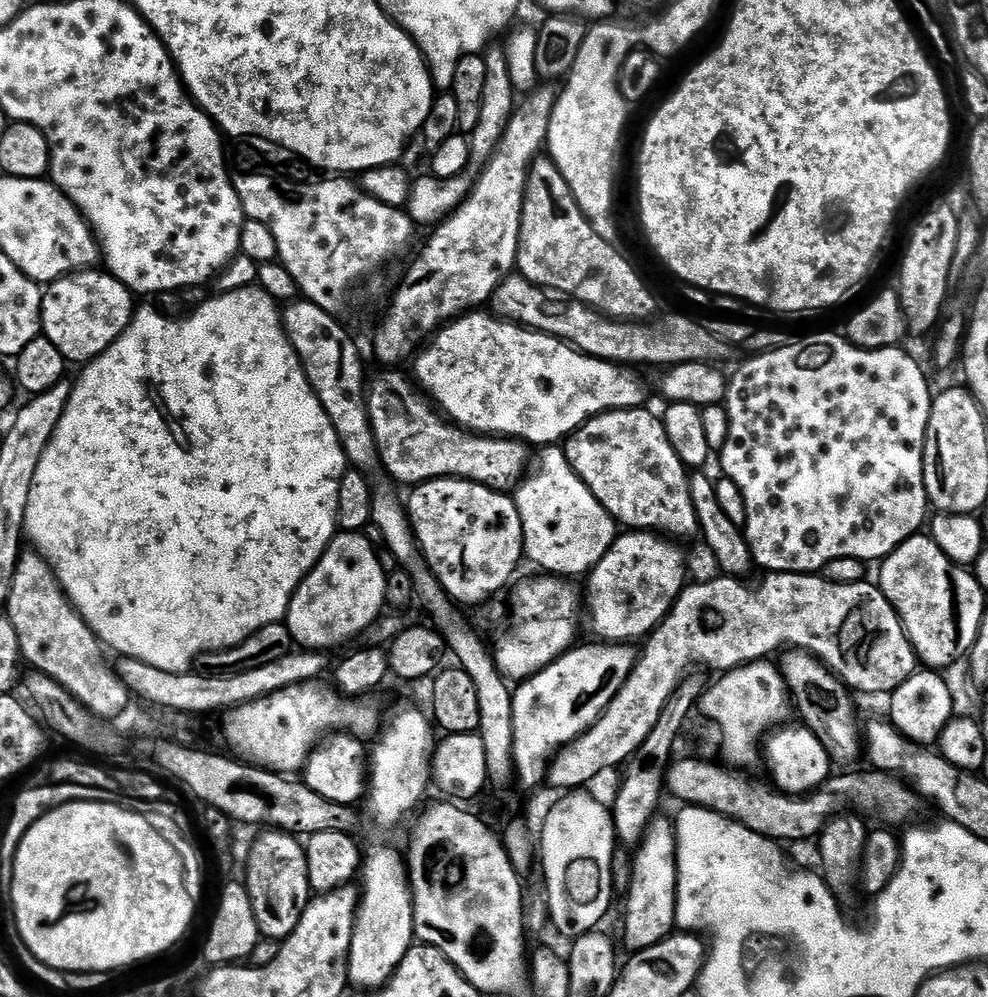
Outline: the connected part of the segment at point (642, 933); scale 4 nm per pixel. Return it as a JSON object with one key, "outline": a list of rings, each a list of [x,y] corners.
{"outline":[[[664,814],[654,817],[634,855],[630,860],[632,882],[626,889],[628,905],[624,908],[624,944],[632,952],[641,952],[673,935],[676,928],[678,866],[675,823],[669,817],[667,820]]]}

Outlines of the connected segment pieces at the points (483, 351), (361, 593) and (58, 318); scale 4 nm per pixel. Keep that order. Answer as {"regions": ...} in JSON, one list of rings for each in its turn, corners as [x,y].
{"regions":[[[[473,310],[445,323],[431,337],[427,347],[415,357],[415,364],[415,379],[419,387],[431,397],[435,407],[449,421],[470,432],[497,438],[515,438],[529,446],[555,445],[571,436],[593,416],[601,416],[603,412],[617,408],[639,408],[645,403],[640,380],[632,373],[635,371],[585,356],[556,336],[533,332],[531,328],[492,314],[487,316],[484,310]]],[[[341,531],[329,542],[322,558],[314,566],[314,570],[298,586],[292,595],[288,607],[286,623],[293,641],[304,650],[325,650],[336,648],[355,636],[363,637],[376,620],[380,619],[386,608],[385,596],[389,577],[384,572],[384,564],[376,553],[376,548],[367,540],[363,531]]],[[[77,270],[53,280],[44,292],[40,307],[42,335],[50,338],[63,354],[65,361],[83,366],[116,341],[132,321],[134,294],[107,271]]]]}

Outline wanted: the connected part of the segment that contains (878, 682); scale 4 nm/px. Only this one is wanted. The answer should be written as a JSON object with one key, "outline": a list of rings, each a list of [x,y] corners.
{"outline":[[[768,572],[760,584],[760,589],[751,592],[744,585],[743,579],[723,574],[717,577],[717,580],[704,580],[701,584],[689,583],[685,587],[664,617],[664,621],[647,637],[643,645],[644,652],[642,648],[630,678],[624,683],[622,690],[618,690],[618,694],[612,699],[608,709],[600,715],[598,722],[590,731],[582,733],[577,740],[569,741],[552,756],[546,775],[549,785],[552,783],[556,788],[564,788],[560,790],[580,790],[588,786],[595,776],[600,776],[619,764],[620,767],[627,765],[646,742],[650,730],[654,730],[666,702],[691,669],[688,667],[691,666],[692,660],[701,660],[702,663],[717,668],[717,673],[723,674],[731,672],[733,668],[741,668],[744,664],[763,661],[771,657],[768,656],[771,652],[779,653],[785,646],[803,648],[805,652],[811,652],[826,667],[832,669],[856,694],[891,694],[918,670],[918,657],[908,640],[900,616],[894,610],[894,606],[890,606],[888,599],[880,593],[875,583],[839,584],[824,579],[820,574]]]}

